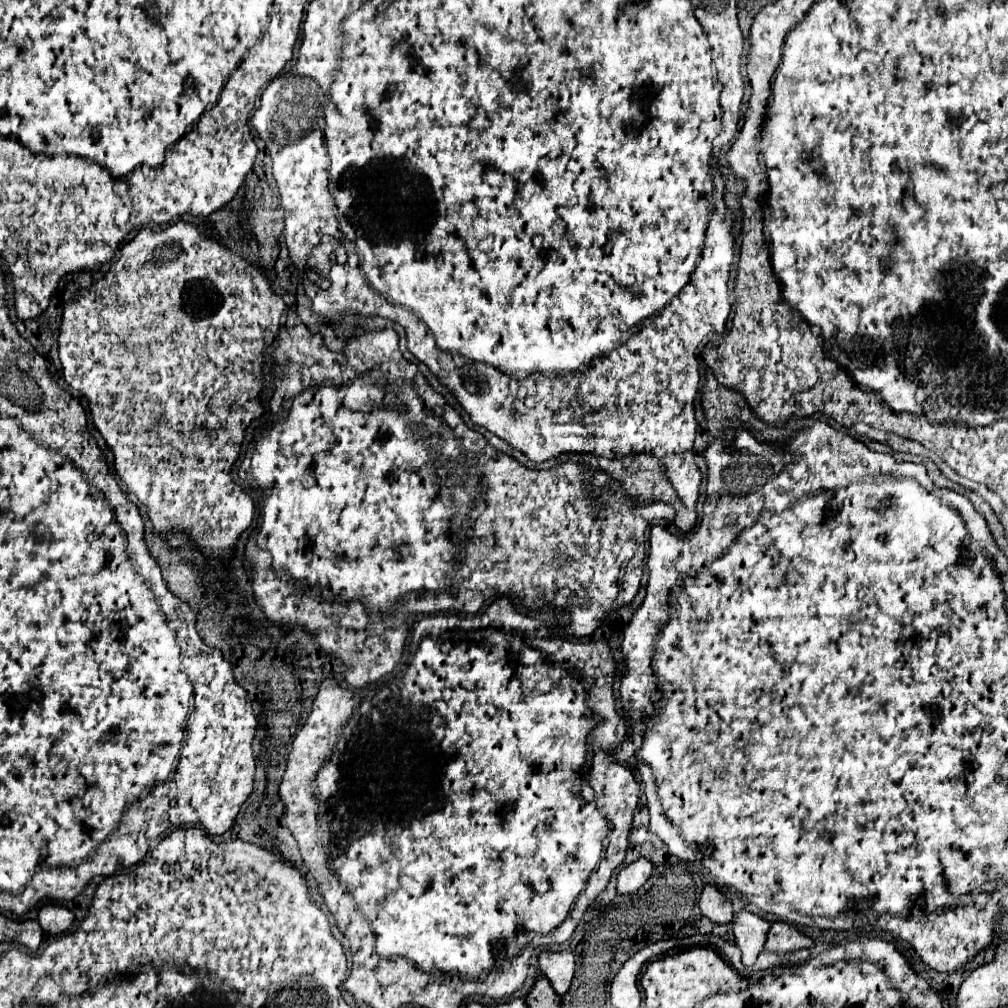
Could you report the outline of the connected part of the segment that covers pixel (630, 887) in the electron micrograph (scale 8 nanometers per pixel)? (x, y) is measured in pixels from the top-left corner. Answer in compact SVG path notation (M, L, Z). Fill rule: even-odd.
M640 858L628 866L624 866L618 874L618 894L620 896L634 896L650 878L652 864L646 858Z

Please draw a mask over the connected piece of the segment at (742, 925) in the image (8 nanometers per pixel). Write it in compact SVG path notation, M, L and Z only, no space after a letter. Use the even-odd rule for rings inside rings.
M742 910L736 914L732 926L734 926L736 946L742 952L742 960L756 960L758 954L764 950L770 922L752 912Z

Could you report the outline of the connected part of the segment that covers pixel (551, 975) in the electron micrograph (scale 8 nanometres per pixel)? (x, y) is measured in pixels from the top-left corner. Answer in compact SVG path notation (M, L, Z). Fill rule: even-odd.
M542 952L540 954L540 970L550 980L552 988L562 996L570 990L574 978L574 954L572 952Z

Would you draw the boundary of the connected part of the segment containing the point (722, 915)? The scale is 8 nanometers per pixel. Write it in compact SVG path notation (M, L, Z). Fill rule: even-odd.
M704 886L698 906L700 906L700 912L706 918L710 918L714 924L730 924L732 922L732 916L734 916L732 904L714 886Z

